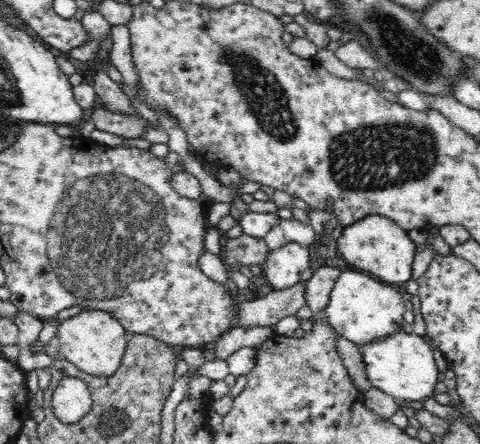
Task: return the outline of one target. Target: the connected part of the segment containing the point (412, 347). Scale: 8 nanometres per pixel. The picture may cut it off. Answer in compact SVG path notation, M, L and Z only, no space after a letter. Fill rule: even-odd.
M394 332L382 340L372 340L368 344L358 345L362 349L365 371L369 382L376 389L394 399L408 402L420 402L435 397L436 385L442 381L443 375L438 371L434 361L433 348L416 333Z

